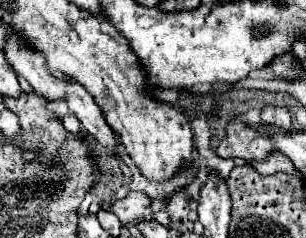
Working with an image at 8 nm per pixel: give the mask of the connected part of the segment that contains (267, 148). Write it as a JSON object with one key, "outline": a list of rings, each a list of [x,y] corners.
{"outline":[[[243,118],[233,120],[227,126],[227,136],[219,142],[217,154],[221,158],[243,158],[245,162],[265,160],[273,152],[273,142],[269,136],[255,132]]]}

